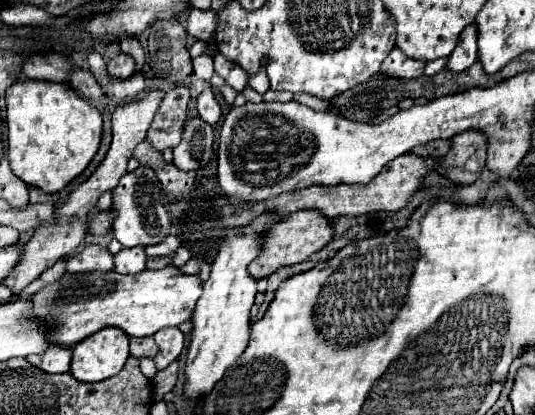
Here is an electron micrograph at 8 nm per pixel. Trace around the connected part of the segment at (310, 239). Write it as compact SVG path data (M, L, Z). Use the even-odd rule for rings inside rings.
M302 210L288 214L284 222L280 222L280 226L272 226L272 230L268 230L268 238L264 238L264 250L260 250L260 254L250 262L248 274L252 274L252 278L258 280L268 278L278 268L304 262L310 254L322 250L330 240L332 240L332 226L316 210Z

